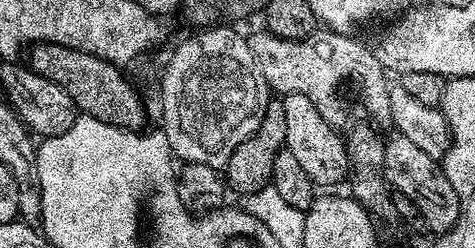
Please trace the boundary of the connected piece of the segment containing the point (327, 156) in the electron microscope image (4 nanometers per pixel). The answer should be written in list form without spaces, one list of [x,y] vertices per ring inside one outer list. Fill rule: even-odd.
[[[300,93],[282,95],[280,102],[284,105],[284,125],[286,126],[285,150],[291,151],[300,161],[300,169],[308,173],[308,177],[316,185],[322,183],[338,183],[350,174],[350,158],[346,152],[346,141],[341,134],[334,132],[334,123],[325,119]]]

